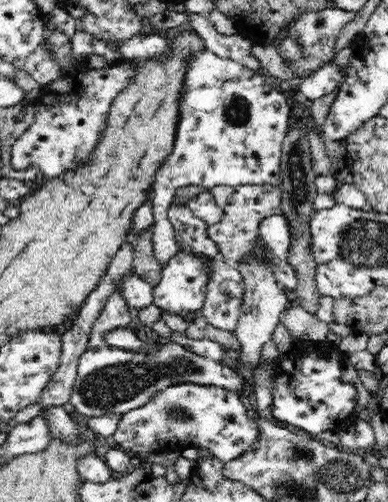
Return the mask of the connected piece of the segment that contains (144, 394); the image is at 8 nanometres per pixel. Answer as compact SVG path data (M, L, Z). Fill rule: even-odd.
M173 341L164 345L156 343L154 355L108 344L99 348L88 346L80 354L78 363L69 408L86 417L102 417L108 413L124 415L131 409L146 405L156 392L179 383L215 385L233 392L242 391L245 383L244 378L230 365L196 355Z

